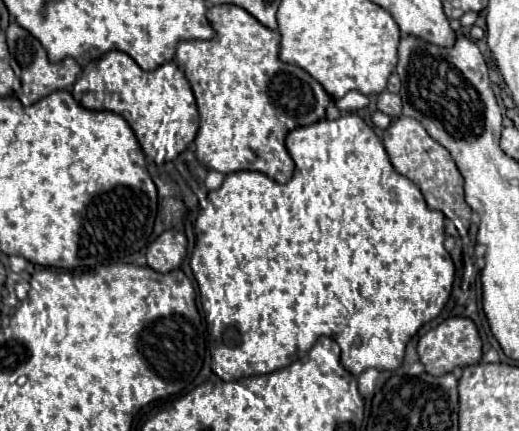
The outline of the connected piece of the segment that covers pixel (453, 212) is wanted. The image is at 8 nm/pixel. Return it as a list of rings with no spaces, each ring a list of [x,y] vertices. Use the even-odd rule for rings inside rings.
[[[412,117],[394,119],[390,123],[390,127],[384,131],[382,143],[386,147],[386,153],[388,153],[394,169],[420,187],[430,209],[439,209],[444,213],[446,234],[452,237],[465,237],[468,234],[472,209],[464,201],[464,189],[462,189],[464,177],[460,175],[450,151],[446,147],[442,147],[440,143],[436,143],[428,135],[428,131],[422,127],[422,123]],[[444,203],[450,205],[450,208],[444,207]]]

